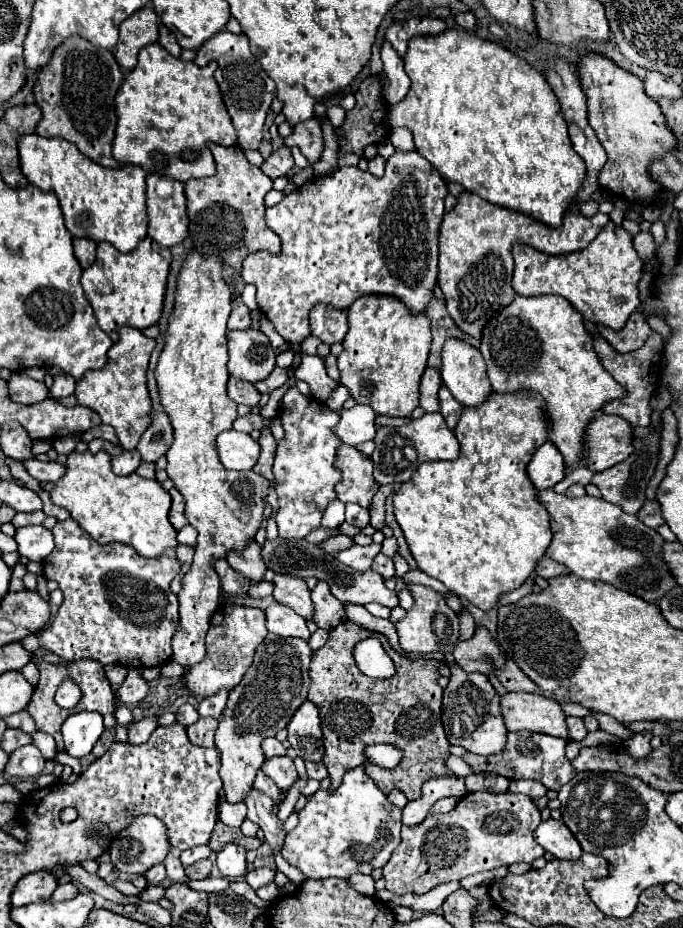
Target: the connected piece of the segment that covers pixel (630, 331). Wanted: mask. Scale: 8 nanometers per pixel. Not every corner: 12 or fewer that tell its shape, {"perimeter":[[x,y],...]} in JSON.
{"perimeter":[[634,312],[618,332],[598,326],[620,354],[638,350],[652,332],[646,316]]}

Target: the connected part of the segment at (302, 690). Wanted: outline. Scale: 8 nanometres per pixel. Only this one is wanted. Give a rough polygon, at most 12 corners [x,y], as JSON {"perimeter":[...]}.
{"perimeter":[[268,634],[216,730],[228,802],[306,702],[312,648]]}

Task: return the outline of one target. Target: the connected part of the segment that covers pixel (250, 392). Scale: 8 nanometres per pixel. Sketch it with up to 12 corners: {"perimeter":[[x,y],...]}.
{"perimeter":[[228,380],[228,396],[246,406],[258,406],[260,392],[254,384]]}

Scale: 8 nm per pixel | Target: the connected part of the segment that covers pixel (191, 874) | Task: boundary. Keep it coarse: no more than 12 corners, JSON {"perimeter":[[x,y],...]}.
{"perimeter":[[200,860],[186,868],[190,880],[204,880],[210,876],[212,862]]}

